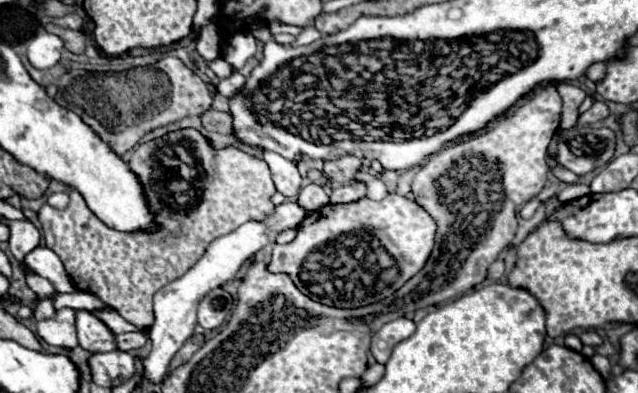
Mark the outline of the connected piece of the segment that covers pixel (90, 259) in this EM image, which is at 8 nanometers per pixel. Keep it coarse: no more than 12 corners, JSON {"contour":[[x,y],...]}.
{"contour":[[195,129],[135,147],[163,231],[43,205],[73,285],[139,329],[213,239],[275,213],[263,159]]}

